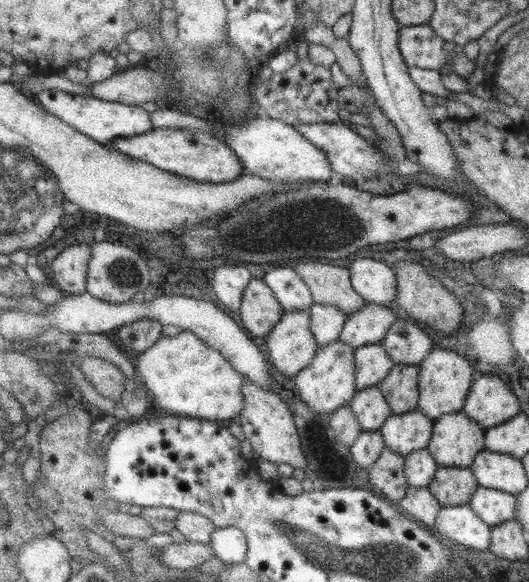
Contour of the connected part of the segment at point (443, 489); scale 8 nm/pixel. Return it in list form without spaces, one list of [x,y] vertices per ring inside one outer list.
[[[439,466],[429,489],[444,507],[469,504],[479,487],[471,467]]]

